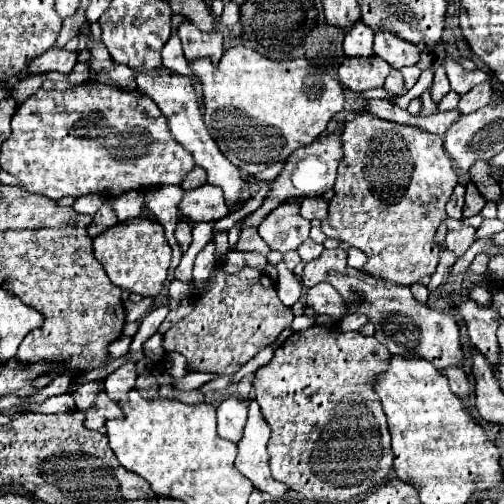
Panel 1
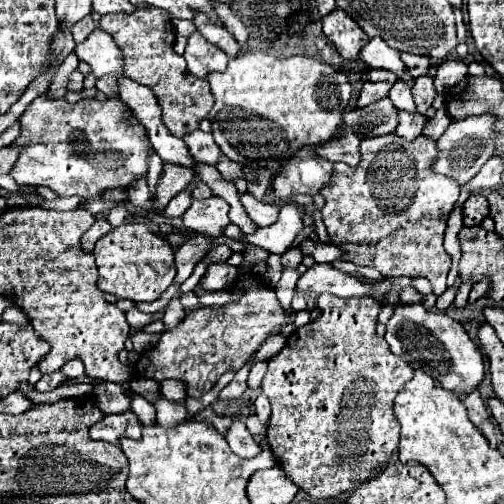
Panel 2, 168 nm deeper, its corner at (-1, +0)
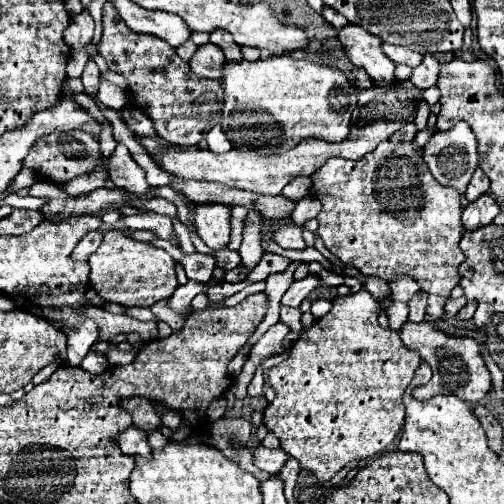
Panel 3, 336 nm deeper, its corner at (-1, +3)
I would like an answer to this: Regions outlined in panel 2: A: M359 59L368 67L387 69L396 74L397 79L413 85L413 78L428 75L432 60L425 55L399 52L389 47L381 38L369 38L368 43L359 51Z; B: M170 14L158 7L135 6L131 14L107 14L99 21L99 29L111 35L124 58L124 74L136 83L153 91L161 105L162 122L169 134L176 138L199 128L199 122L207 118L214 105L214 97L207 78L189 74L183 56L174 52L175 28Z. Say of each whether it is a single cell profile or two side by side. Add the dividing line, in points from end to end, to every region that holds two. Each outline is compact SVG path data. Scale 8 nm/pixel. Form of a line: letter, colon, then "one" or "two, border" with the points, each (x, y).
A: two, border (400, 52), (399, 58), (413, 77)
B: one

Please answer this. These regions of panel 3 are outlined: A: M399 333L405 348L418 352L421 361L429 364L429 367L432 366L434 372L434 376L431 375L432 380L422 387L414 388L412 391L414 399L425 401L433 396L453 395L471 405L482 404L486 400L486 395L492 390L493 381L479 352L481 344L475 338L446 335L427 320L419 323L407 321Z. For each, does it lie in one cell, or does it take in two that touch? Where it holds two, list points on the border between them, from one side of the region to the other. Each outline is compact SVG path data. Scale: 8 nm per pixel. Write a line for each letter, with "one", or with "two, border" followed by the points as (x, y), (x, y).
A: one

